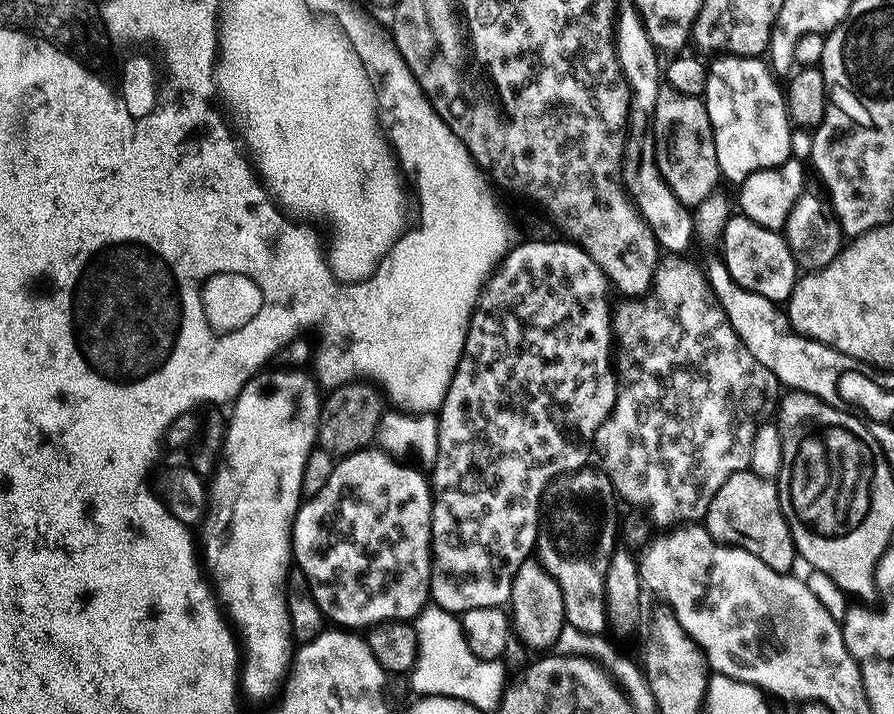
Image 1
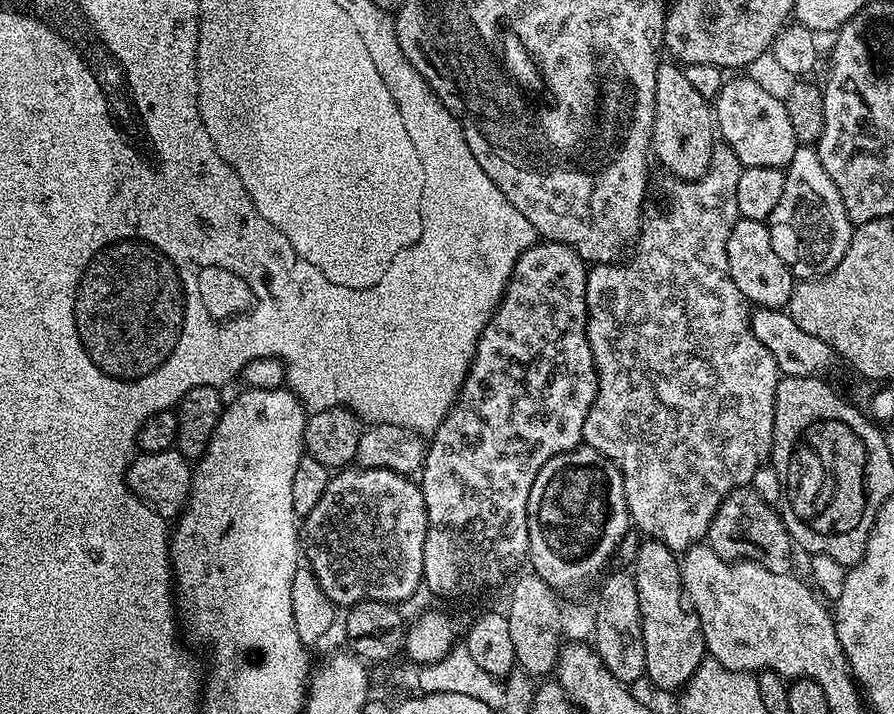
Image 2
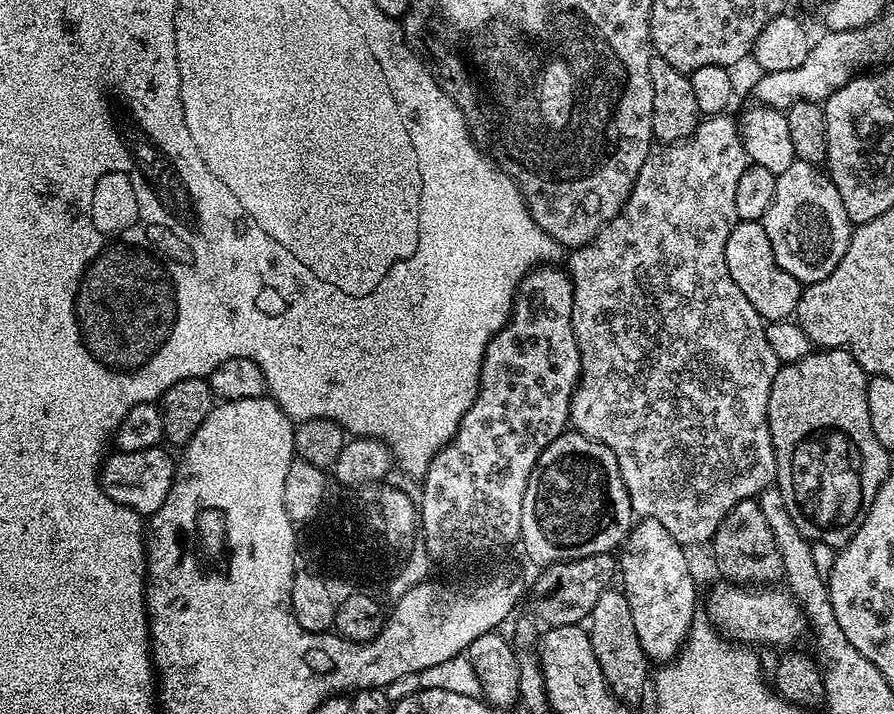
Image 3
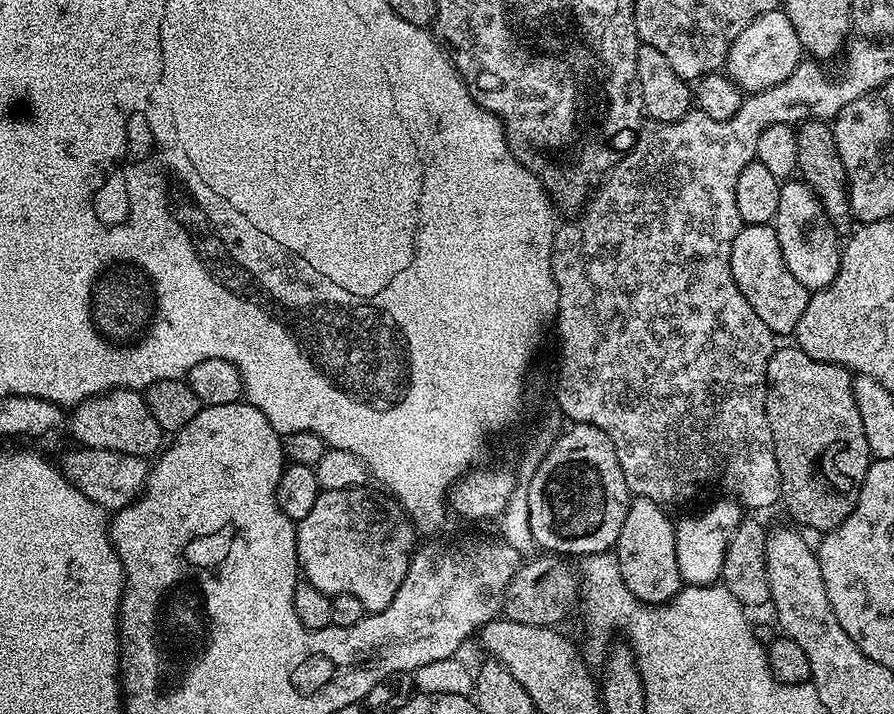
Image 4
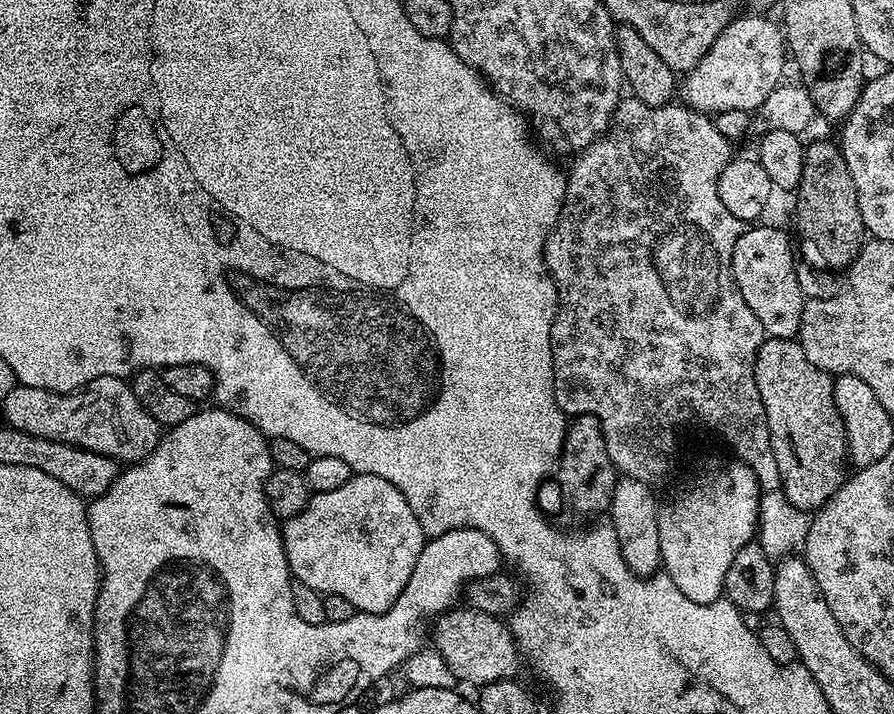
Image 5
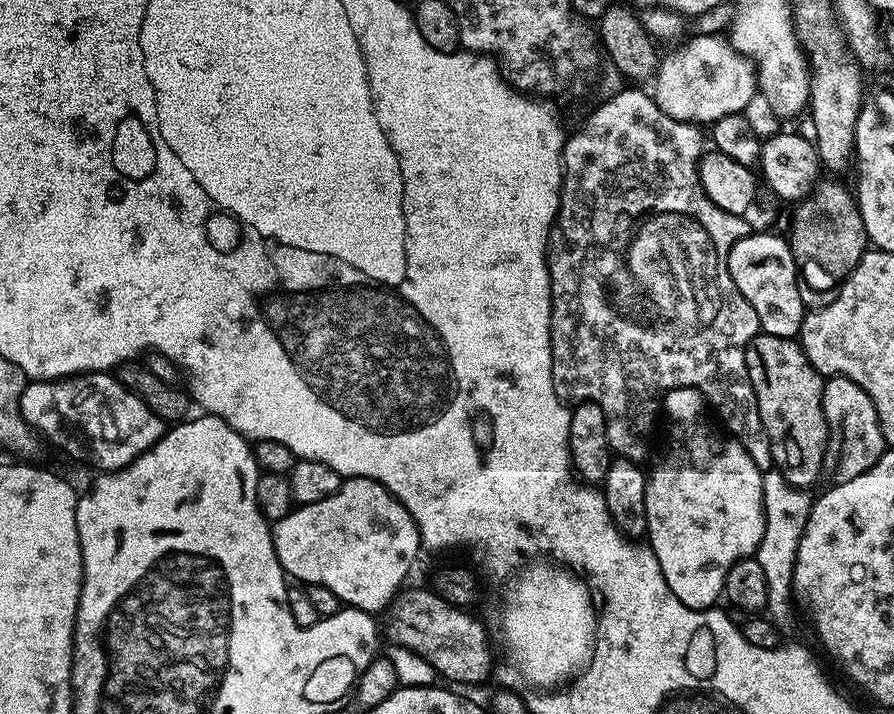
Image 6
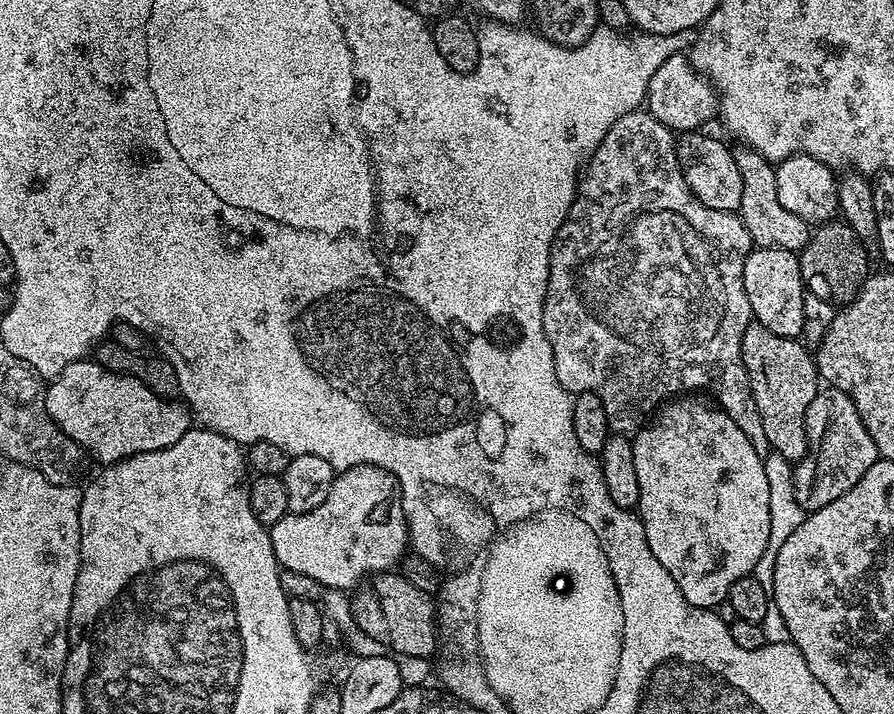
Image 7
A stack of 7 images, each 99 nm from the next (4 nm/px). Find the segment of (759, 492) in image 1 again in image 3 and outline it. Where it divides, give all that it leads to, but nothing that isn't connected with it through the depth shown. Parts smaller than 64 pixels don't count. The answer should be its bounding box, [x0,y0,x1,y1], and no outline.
[711,499,784,586]

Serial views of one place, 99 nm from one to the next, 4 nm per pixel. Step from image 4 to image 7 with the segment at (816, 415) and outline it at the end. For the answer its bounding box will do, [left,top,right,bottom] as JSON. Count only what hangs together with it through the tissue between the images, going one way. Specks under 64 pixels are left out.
[740,322,818,462]

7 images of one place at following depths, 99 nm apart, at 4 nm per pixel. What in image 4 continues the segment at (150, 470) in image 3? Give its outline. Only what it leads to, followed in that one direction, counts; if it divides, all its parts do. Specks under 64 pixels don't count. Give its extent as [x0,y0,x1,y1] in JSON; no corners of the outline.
[58,446,150,510]

